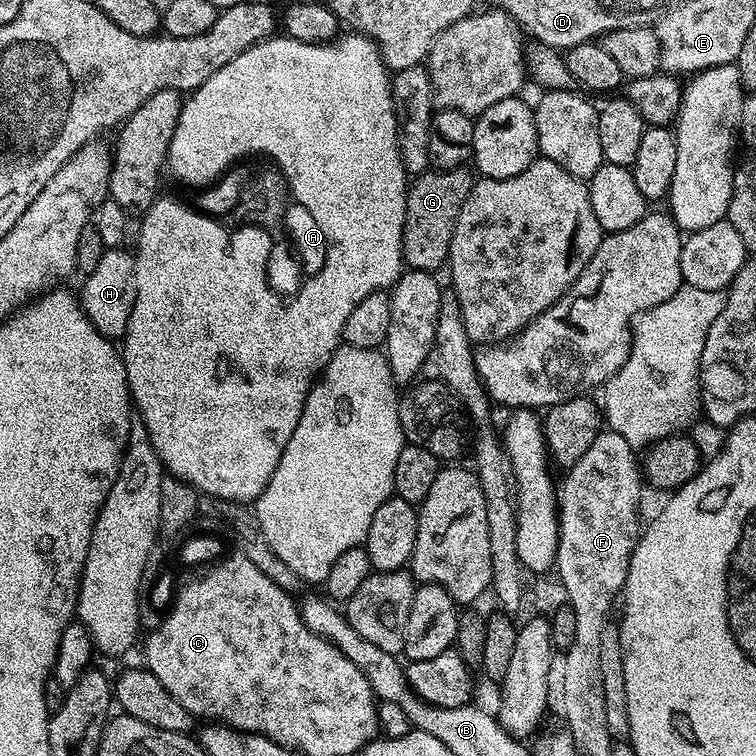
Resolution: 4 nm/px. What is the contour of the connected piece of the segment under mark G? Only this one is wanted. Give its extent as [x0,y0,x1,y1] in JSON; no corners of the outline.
[404,166,474,273]

